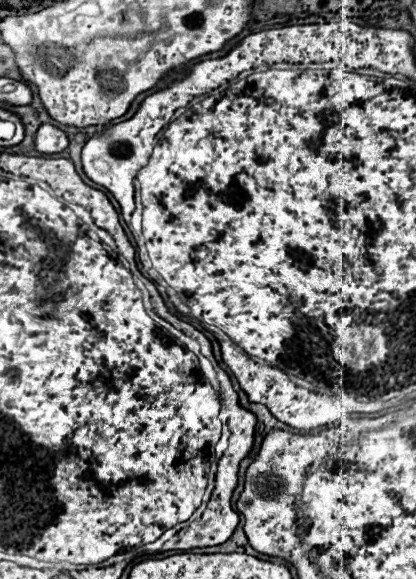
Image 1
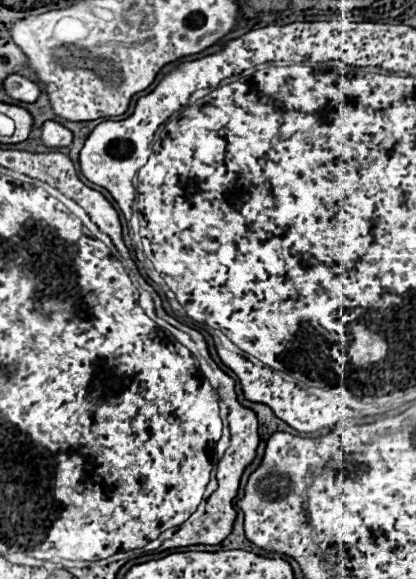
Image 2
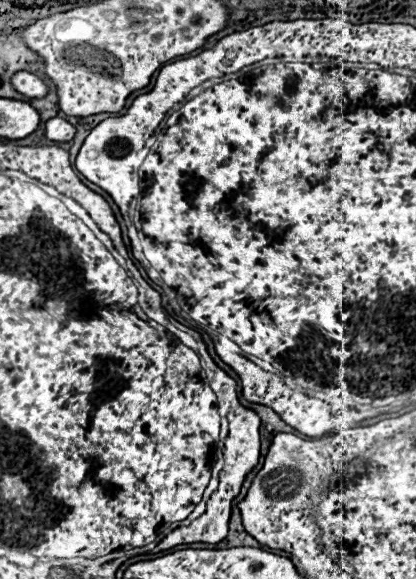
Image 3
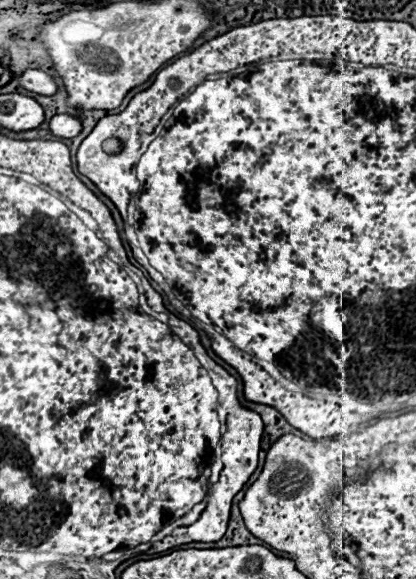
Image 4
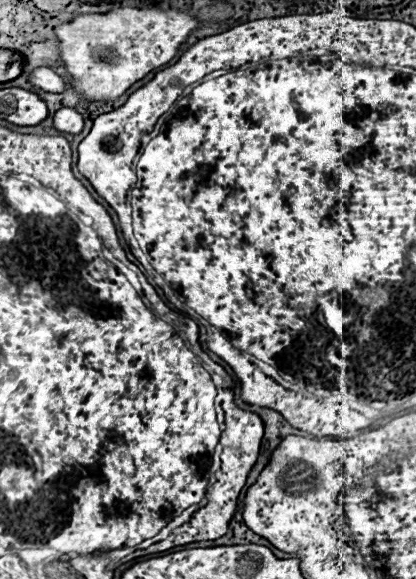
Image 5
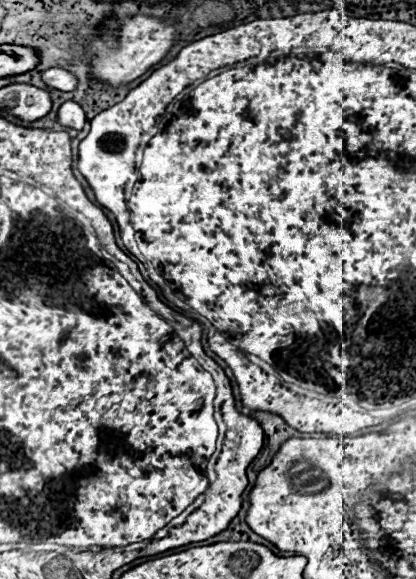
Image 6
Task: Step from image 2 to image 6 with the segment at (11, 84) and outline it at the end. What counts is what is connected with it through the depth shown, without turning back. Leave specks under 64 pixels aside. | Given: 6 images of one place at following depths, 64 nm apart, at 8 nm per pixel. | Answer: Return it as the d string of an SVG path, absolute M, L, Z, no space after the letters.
M48 68L42 72L42 82L54 90L72 92L78 86L78 78L64 68Z

